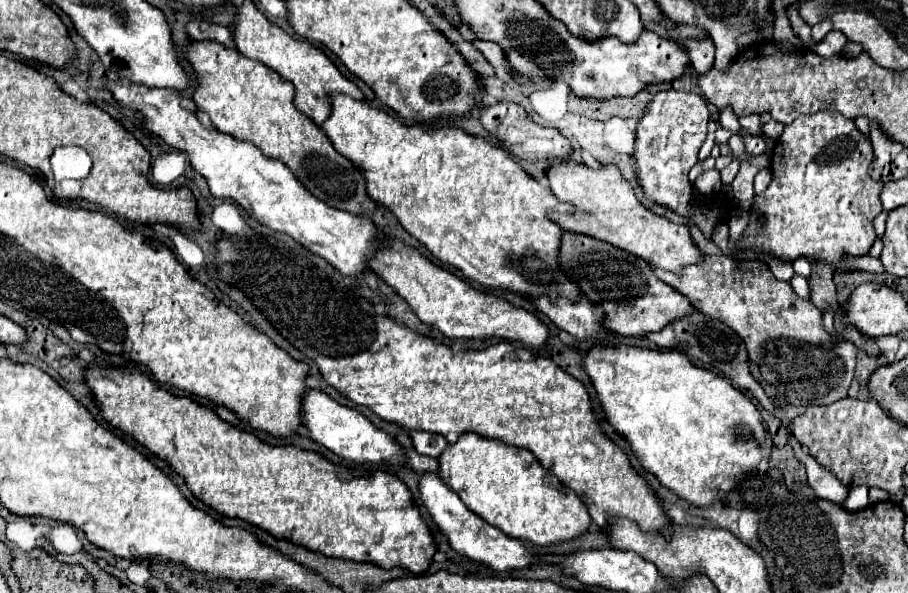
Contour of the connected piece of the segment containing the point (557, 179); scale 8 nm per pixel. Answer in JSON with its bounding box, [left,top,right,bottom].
[548,161,704,273]

